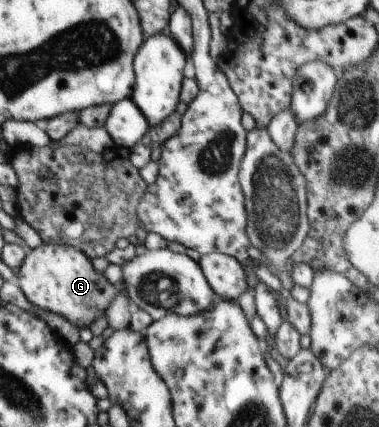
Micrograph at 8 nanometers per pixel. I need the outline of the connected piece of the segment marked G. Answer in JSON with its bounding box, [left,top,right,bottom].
[17,243,118,329]

